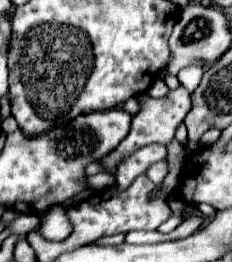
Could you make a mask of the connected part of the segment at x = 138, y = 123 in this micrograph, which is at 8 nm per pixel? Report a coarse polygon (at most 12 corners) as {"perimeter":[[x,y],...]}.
{"perimeter":[[183,85],[161,99],[139,95],[129,135],[101,159],[115,173],[149,143],[167,145],[191,109]]}

